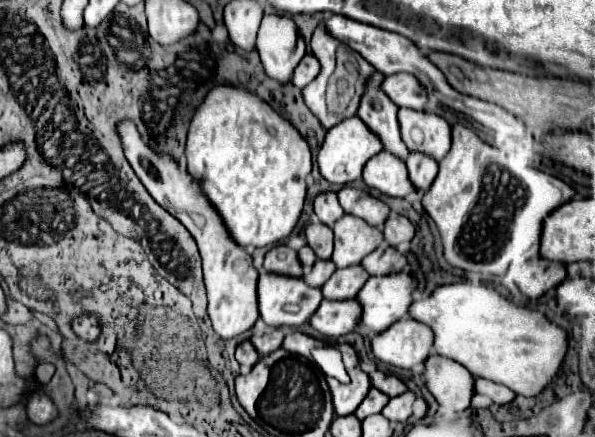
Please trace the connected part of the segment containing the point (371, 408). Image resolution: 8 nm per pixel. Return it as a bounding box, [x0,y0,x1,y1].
[355,388,389,420]

